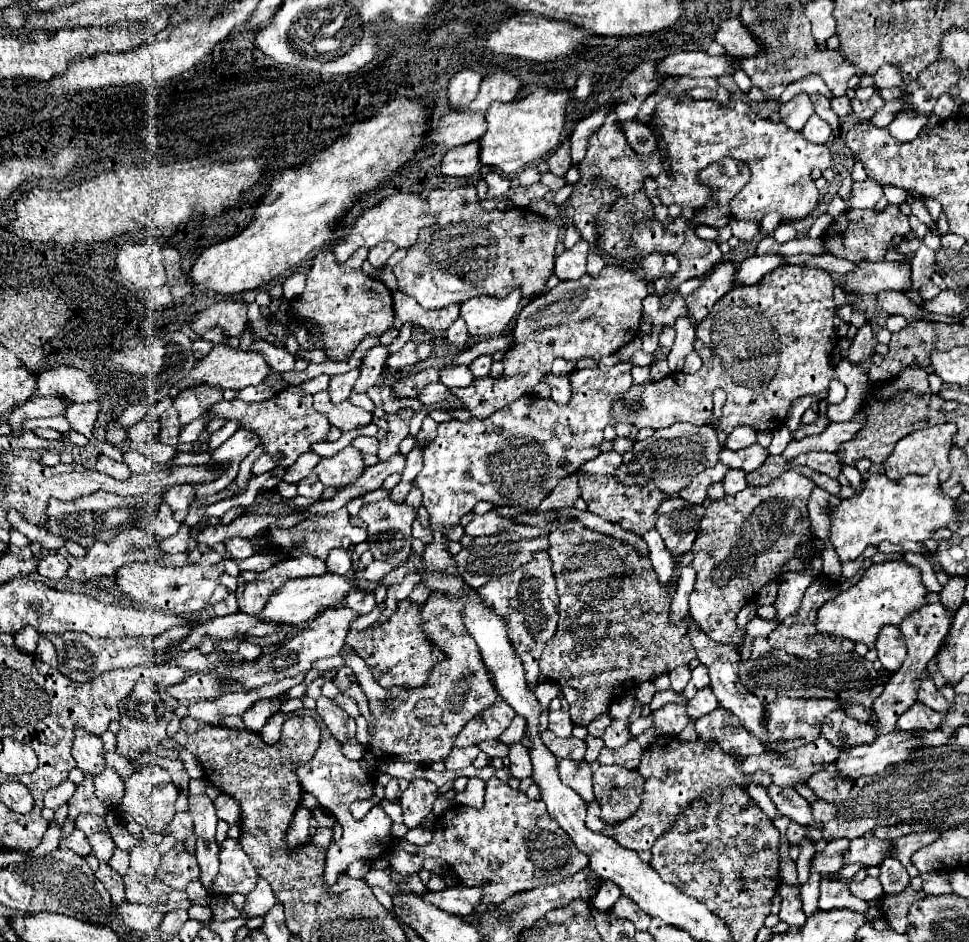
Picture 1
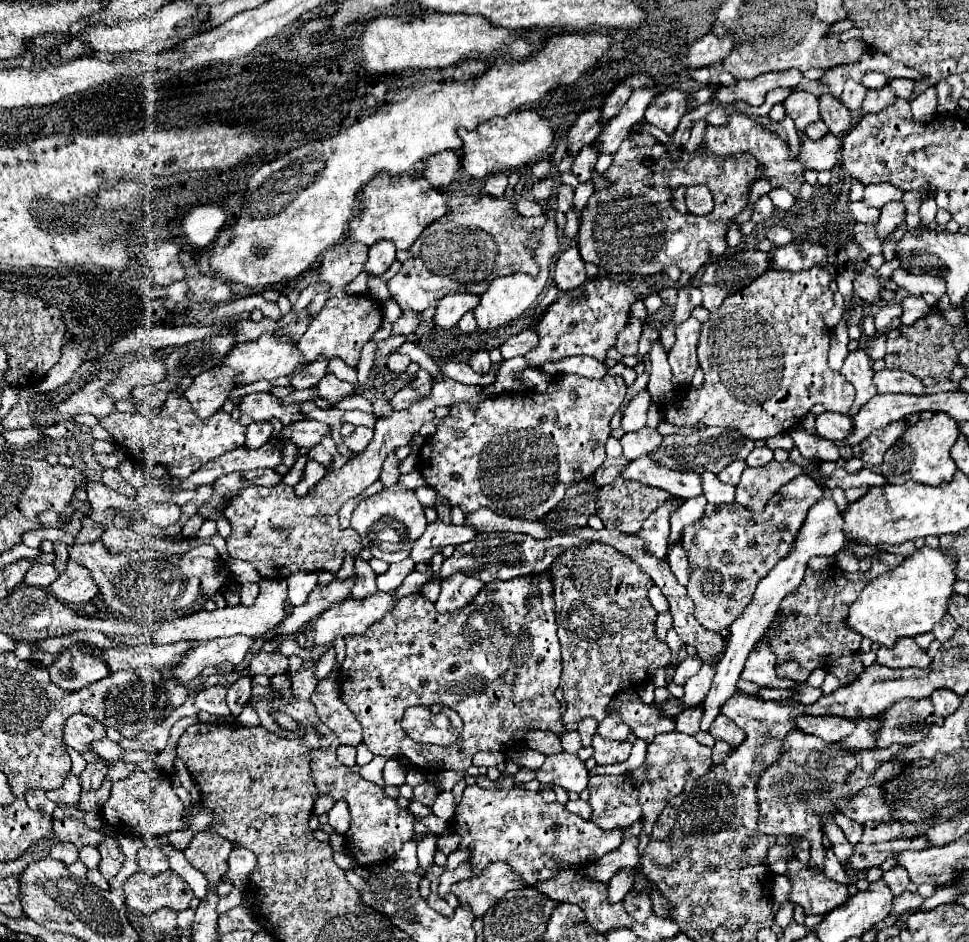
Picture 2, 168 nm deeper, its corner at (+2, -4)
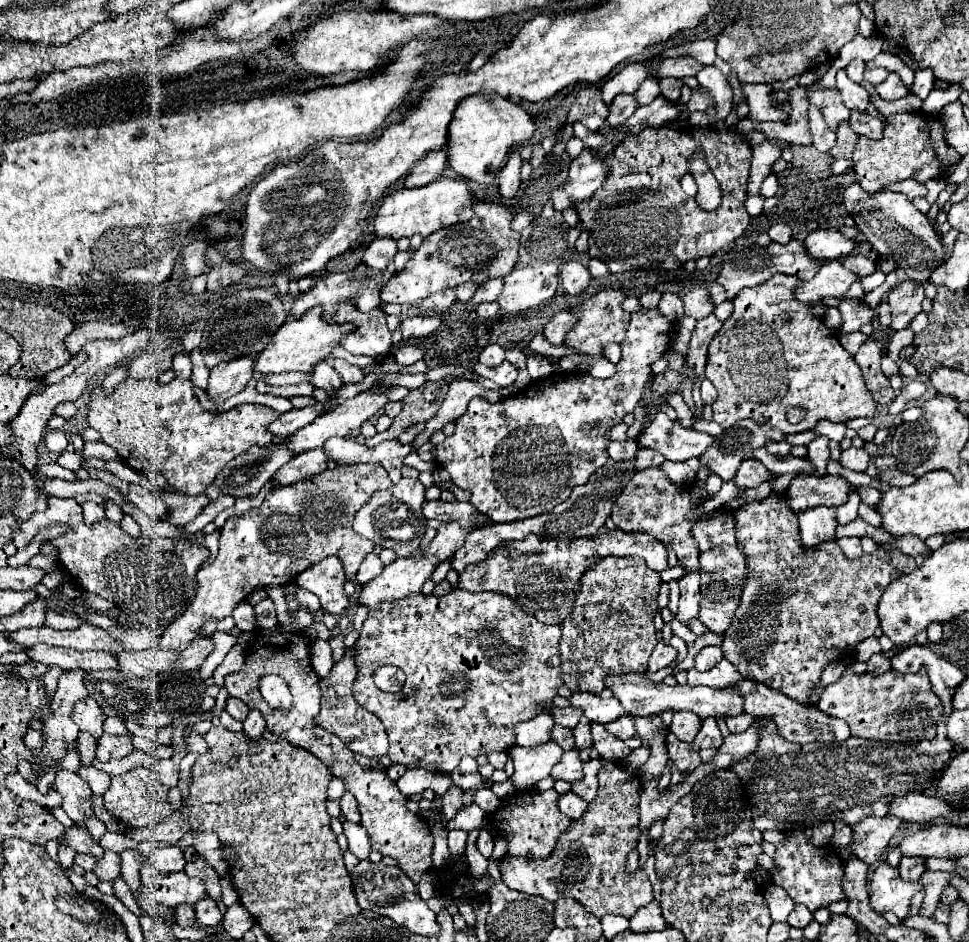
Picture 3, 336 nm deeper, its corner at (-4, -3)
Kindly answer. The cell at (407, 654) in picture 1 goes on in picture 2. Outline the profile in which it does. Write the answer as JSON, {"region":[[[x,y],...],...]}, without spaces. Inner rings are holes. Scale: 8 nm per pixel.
{"region":[[[530,579],[492,581],[474,601],[454,613],[436,613],[434,603],[422,593],[402,597],[382,621],[370,625],[366,633],[346,637],[346,659],[340,665],[342,701],[364,727],[364,745],[386,759],[396,755],[406,757],[424,773],[440,773],[446,769],[466,771],[478,751],[502,751],[524,739],[528,729],[554,731],[562,735],[566,729],[560,721],[560,701],[554,697],[562,675],[560,645],[554,621],[554,597],[550,581],[542,579],[540,589],[532,595]],[[414,705],[444,705],[456,709],[464,721],[460,739],[452,745],[424,745],[406,737],[400,721],[408,707]]]}

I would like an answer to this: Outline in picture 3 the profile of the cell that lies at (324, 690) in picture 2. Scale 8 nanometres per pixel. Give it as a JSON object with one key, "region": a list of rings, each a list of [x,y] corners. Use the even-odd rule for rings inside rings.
{"region":[[[352,650],[334,664],[334,668],[330,670],[330,674],[326,678],[320,680],[320,692],[322,692],[322,708],[320,714],[314,718],[314,722],[322,728],[326,728],[328,732],[332,732],[334,736],[338,736],[352,752],[364,754],[364,756],[384,756],[388,752],[388,736],[380,724],[380,720],[366,712],[354,698],[352,698],[352,684],[354,684],[354,676],[356,676],[356,668],[354,668],[354,656]]]}

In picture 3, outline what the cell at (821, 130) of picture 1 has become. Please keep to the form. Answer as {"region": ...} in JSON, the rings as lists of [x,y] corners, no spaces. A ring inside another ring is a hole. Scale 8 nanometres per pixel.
{"region":[[[810,106],[808,116],[810,116],[810,132],[812,132],[812,138],[814,138],[814,146],[820,152],[828,152],[834,146],[836,134],[826,126],[826,122],[822,120],[822,114],[820,114],[818,108]]]}

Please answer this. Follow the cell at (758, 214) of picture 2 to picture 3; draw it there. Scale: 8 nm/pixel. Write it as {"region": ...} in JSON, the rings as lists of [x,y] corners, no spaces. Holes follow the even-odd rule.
{"region":[[[768,174],[766,176],[766,180],[762,182],[762,190],[760,190],[760,194],[762,196],[776,196],[778,194],[778,174]]]}

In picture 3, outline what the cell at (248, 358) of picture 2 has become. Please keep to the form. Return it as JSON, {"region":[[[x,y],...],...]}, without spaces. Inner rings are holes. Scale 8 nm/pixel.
{"region":[[[320,308],[308,310],[300,318],[288,316],[286,322],[280,326],[280,330],[268,340],[266,348],[258,354],[254,360],[254,372],[256,374],[266,374],[266,372],[290,372],[290,370],[300,370],[300,372],[312,372],[318,362],[328,358],[330,350],[338,346],[340,336],[344,336],[346,330],[354,330],[352,324],[334,324],[334,322],[322,322],[320,318]]]}

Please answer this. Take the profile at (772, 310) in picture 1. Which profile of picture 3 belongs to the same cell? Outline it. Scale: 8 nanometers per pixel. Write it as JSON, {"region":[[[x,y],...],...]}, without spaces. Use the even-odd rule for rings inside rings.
{"region":[[[774,274],[766,284],[744,288],[732,300],[734,312],[714,336],[706,362],[706,378],[718,392],[712,412],[722,428],[730,428],[736,420],[750,418],[788,434],[812,430],[822,418],[844,422],[876,414],[876,402],[852,354],[842,348],[838,336],[812,312],[814,306],[824,306],[824,300],[796,300],[794,292],[800,284],[804,284],[804,280],[796,276]],[[794,406],[806,412],[798,424],[790,424],[786,418],[788,408]]]}

